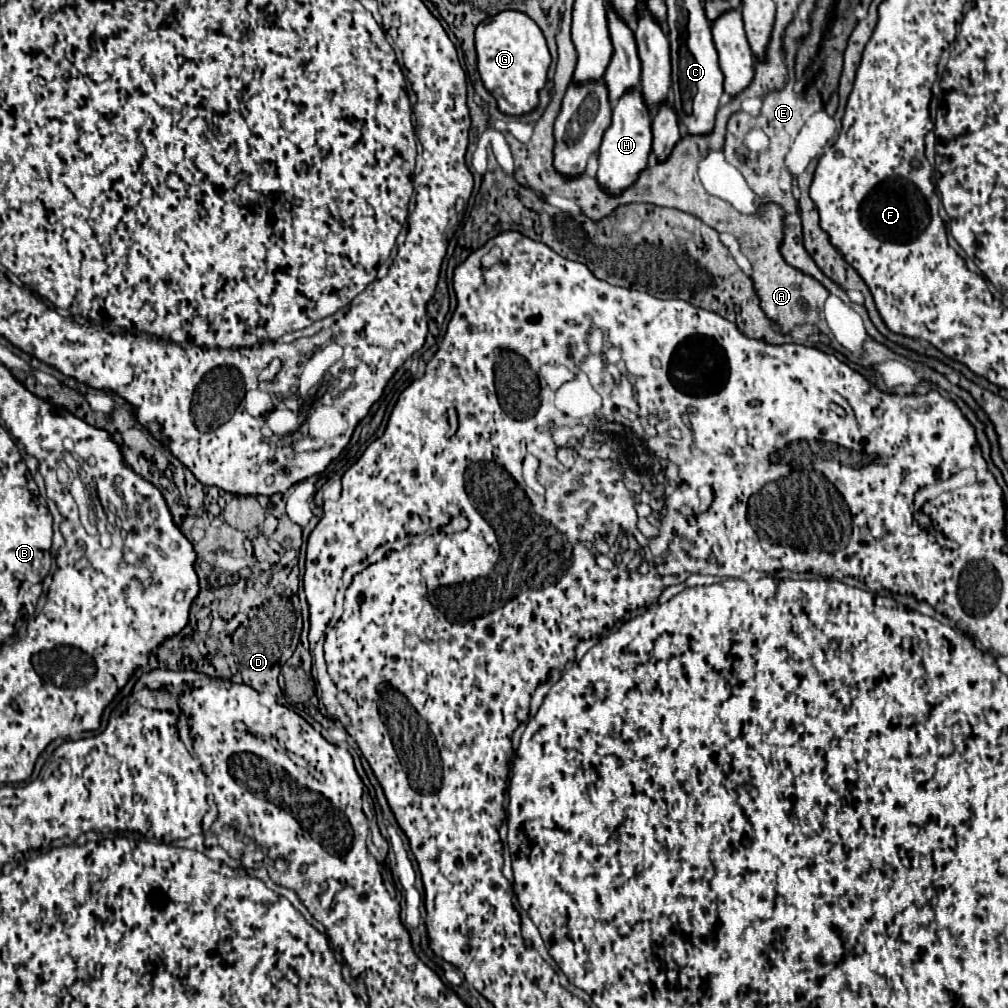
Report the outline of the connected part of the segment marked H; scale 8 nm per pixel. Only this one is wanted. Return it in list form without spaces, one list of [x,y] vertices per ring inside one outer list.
[[[629,90],[615,106],[613,106],[613,122],[603,134],[603,142],[599,148],[599,170],[597,184],[609,196],[621,196],[627,188],[635,184],[639,172],[647,168],[651,152],[651,112],[643,104],[643,96],[639,90]]]

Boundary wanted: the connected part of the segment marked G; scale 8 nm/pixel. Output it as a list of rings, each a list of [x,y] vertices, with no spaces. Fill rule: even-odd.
[[[501,12],[475,30],[479,76],[483,86],[497,100],[497,108],[507,116],[525,116],[539,104],[539,90],[547,82],[551,54],[539,26],[521,12]]]

